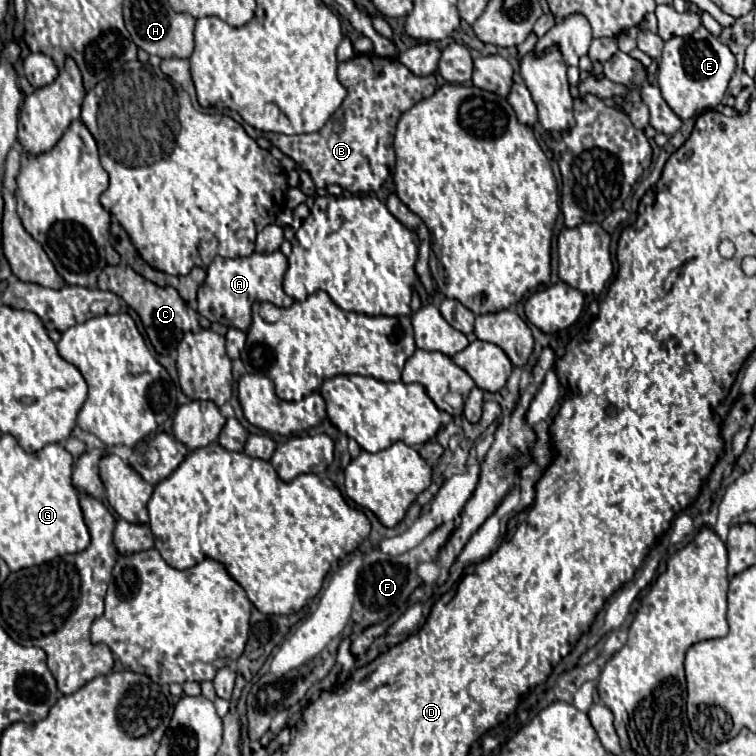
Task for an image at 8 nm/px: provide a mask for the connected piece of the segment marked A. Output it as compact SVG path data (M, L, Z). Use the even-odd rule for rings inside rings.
M276 250L272 254L252 254L246 258L220 258L216 256L206 270L206 280L198 290L198 314L210 322L224 324L228 328L238 328L242 332L250 330L250 306L258 300L276 302L276 306L292 306L292 298L282 290L282 278L288 268L286 256Z

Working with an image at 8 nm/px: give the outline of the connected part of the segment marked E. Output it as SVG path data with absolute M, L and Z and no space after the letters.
M704 26L686 38L672 38L664 44L660 66L658 66L658 84L664 100L674 110L674 114L686 122L702 110L716 108L728 88L728 82L736 70L736 58L716 36L712 36Z

